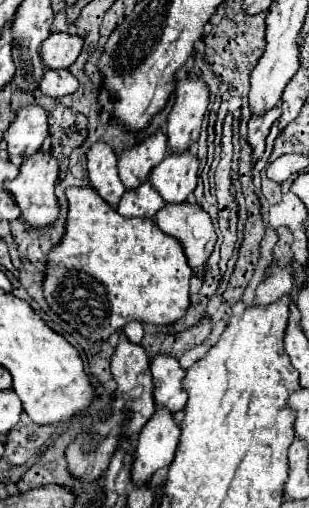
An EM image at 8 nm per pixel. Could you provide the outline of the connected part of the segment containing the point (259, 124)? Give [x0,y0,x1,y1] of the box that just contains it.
[248,107,280,163]

